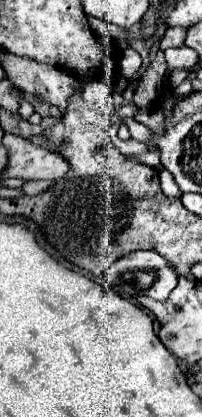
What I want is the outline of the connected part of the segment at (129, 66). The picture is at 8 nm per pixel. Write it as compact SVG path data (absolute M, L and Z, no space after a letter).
M127 48L121 56L121 72L125 78L131 78L139 68L141 68L141 56L133 50L133 48Z

